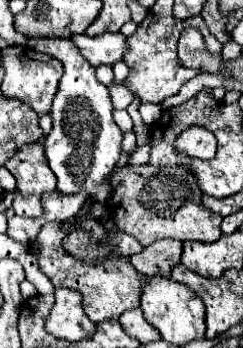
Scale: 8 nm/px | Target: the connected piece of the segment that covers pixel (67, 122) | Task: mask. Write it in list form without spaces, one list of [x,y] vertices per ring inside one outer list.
[[[27,39],[27,43],[35,51],[57,57],[65,67],[65,75],[59,81],[59,91],[55,93],[53,109],[51,109],[53,129],[45,139],[45,155],[47,155],[49,167],[57,175],[57,189],[61,193],[87,191],[95,201],[105,203],[107,201],[107,187],[103,185],[103,179],[115,169],[115,165],[119,161],[119,155],[121,155],[121,139],[123,139],[123,131],[113,121],[113,105],[111,105],[111,99],[109,99],[109,91],[107,91],[105,85],[101,85],[97,81],[95,67],[89,65],[77,53],[77,47],[69,39]]]

